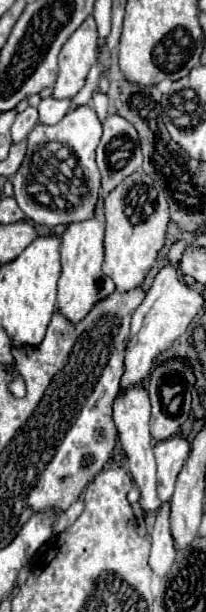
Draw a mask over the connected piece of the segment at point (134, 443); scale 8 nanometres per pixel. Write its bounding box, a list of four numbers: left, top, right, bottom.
[113,385,161,511]

